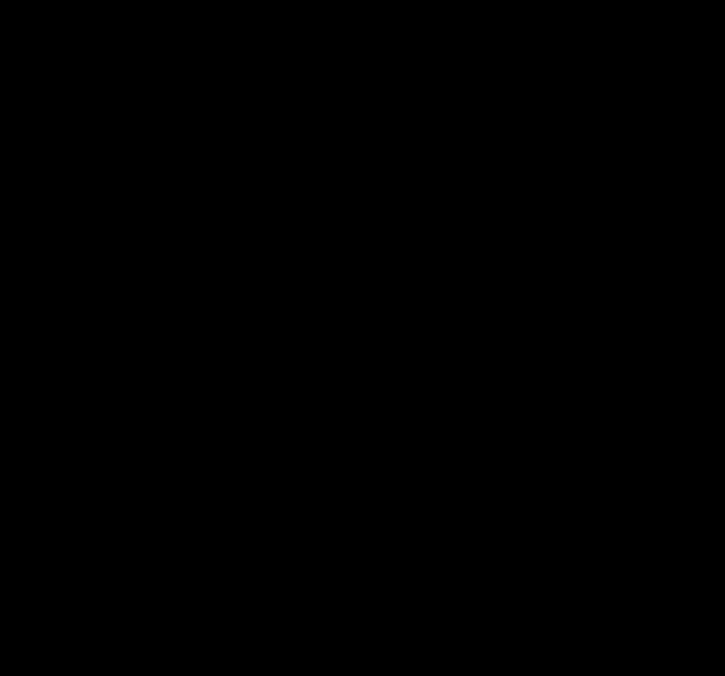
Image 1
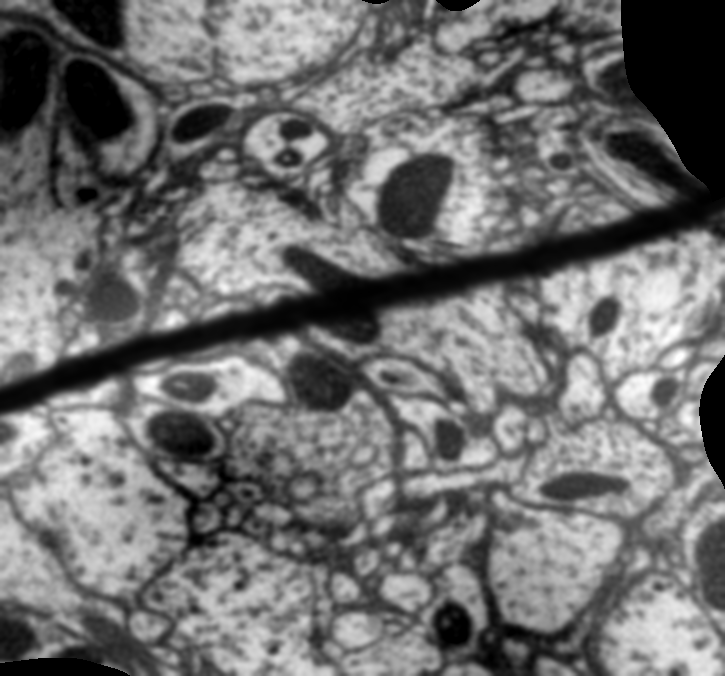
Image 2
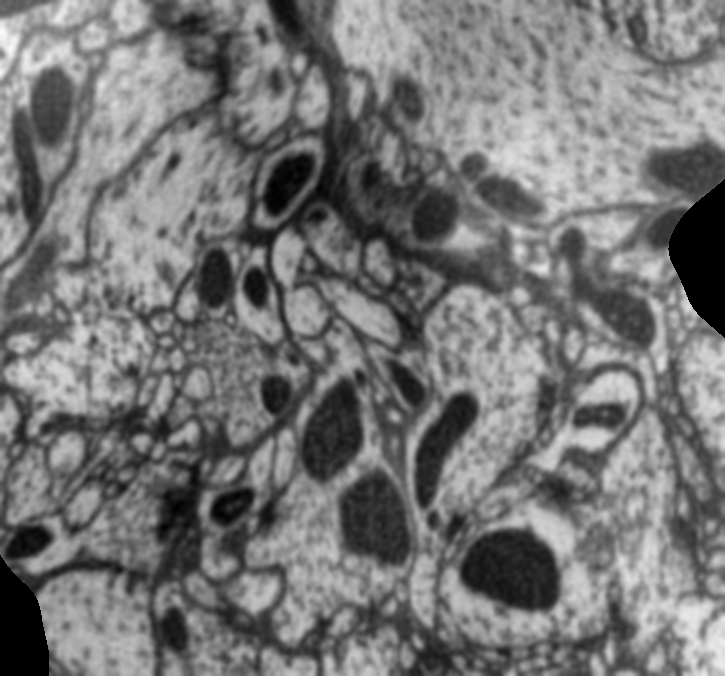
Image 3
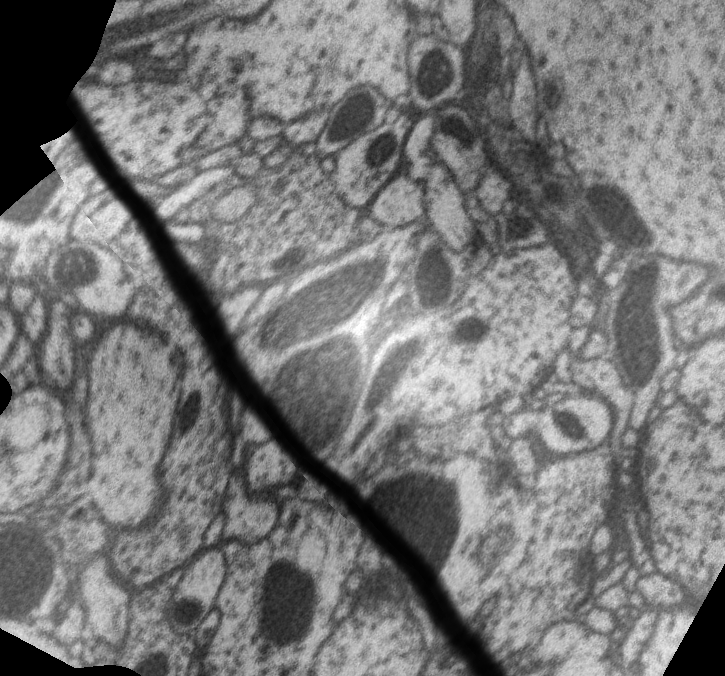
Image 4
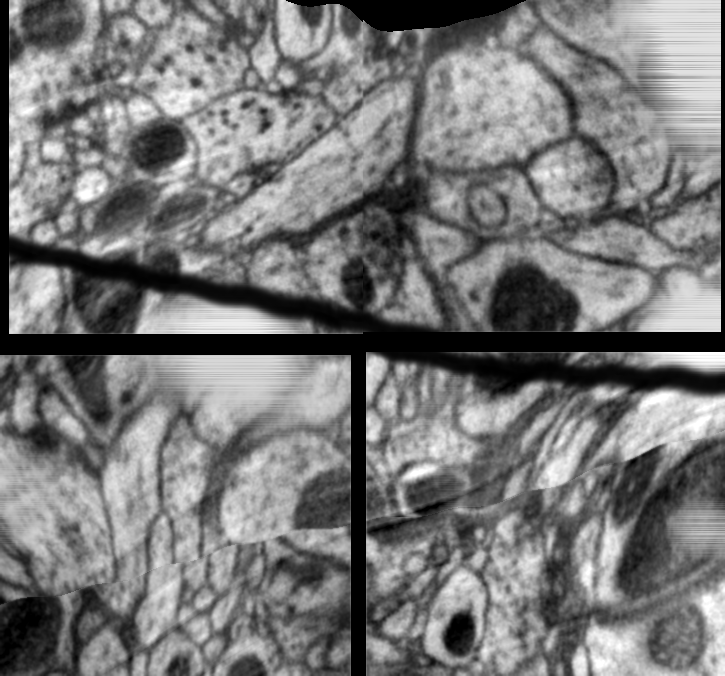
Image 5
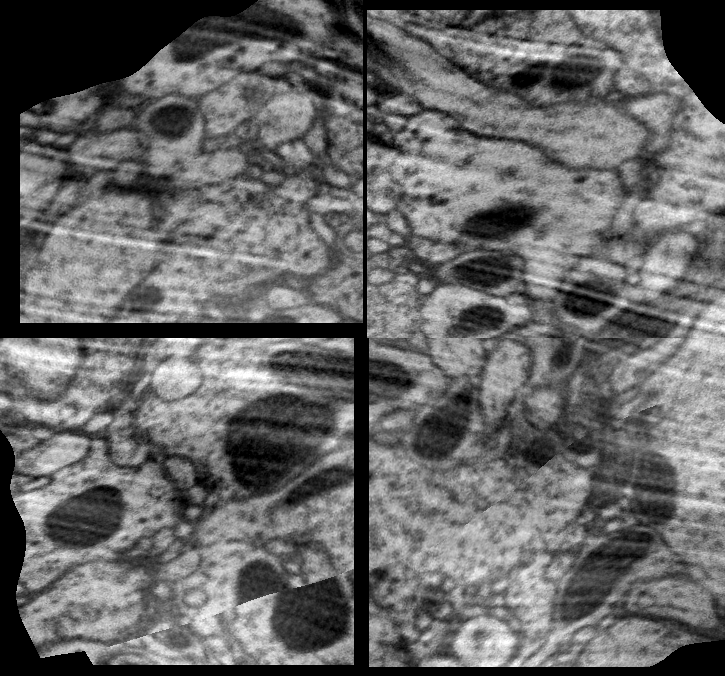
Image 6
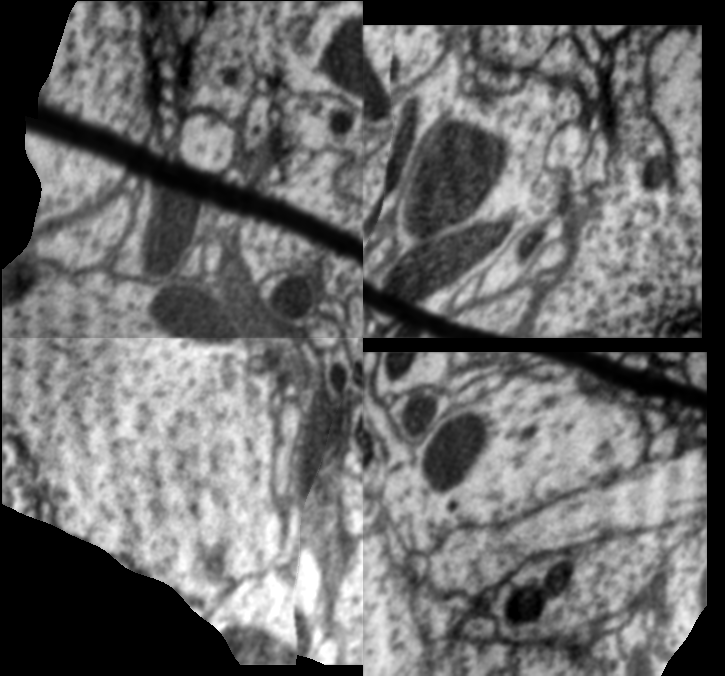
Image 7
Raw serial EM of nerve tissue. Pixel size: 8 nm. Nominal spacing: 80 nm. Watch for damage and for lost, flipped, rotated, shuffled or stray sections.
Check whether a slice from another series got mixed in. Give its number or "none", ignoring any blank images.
5

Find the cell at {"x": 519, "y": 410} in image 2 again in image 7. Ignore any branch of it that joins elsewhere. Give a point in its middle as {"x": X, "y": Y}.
{"x": 570, "y": 147}

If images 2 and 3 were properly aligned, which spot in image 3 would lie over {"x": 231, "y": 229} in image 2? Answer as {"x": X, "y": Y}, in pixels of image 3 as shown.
{"x": 495, "y": 347}

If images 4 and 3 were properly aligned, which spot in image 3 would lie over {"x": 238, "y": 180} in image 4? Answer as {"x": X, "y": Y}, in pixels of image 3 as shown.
{"x": 184, "y": 369}

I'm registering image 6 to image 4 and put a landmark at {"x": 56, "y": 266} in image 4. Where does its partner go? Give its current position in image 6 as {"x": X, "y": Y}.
{"x": 166, "y": 110}

